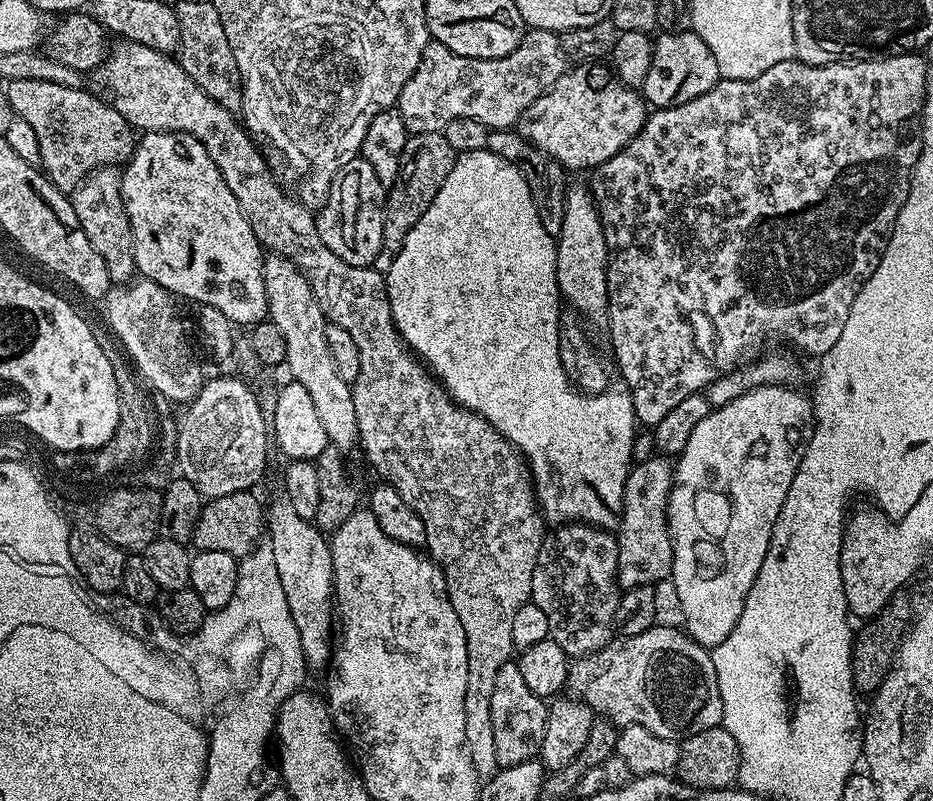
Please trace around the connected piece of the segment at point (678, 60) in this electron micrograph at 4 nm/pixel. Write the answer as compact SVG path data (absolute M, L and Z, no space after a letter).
M694 31L666 32L657 35L654 40L654 58L650 62L650 71L646 74L646 82L642 95L653 109L682 106L682 102L690 102L710 91L721 80L718 62L714 62L714 54L710 54L710 46L702 42L702 38Z

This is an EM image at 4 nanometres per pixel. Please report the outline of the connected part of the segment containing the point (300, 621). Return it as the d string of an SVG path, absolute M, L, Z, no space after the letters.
M286 498L279 499L266 512L266 540L274 550L274 566L278 566L278 578L282 578L286 606L290 606L294 626L298 626L304 663L309 669L327 669L334 656L332 546L313 521L302 519Z

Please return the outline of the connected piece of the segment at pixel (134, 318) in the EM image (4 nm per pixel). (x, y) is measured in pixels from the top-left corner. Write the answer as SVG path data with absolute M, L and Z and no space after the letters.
M143 278L109 287L102 307L113 335L130 357L135 371L148 379L168 400L187 405L202 390L206 379L204 368L192 353L184 320L176 309L177 301L165 288Z

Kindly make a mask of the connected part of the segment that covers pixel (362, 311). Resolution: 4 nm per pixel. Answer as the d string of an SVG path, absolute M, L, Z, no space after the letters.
M120 42L117 44L120 45L117 48L115 45L111 49L110 54L105 55L104 63L98 69L98 77L100 76L101 82L117 96L117 100L114 100L116 109L128 119L128 123L132 125L133 129L139 130L141 133L185 132L194 138L198 138L198 142L202 142L202 146L206 146L206 154L210 154L210 158L214 158L214 166L218 166L222 178L226 178L226 186L230 186L230 194L234 194L234 198L238 198L238 206L242 210L242 214L246 214L246 222L250 222L250 226L254 230L256 237L260 239L261 245L269 253L284 256L290 262L294 262L294 266L298 266L298 270L310 282L310 290L322 310L324 319L329 324L342 326L342 329L346 330L351 338L354 338L354 343L358 348L358 358L361 359L358 376L351 384L352 397L354 398L354 415L358 417L358 434L360 435L358 444L361 449L364 447L364 456L372 463L373 470L380 475L379 479L385 484L394 486L394 490L398 490L398 494L402 494L402 498L406 498L406 502L410 502L410 506L414 506L414 514L418 514L418 518L422 518L422 522L426 526L426 538L428 539L426 545L427 555L431 556L435 560L436 565L444 571L448 601L454 606L454 614L458 614L458 622L462 622L462 630L466 630L466 650L468 651L468 673L466 674L466 746L470 750L470 762L474 762L474 770L481 778L496 775L500 768L500 763L498 762L494 747L494 726L490 722L490 697L492 697L494 691L494 681L498 675L498 670L502 670L502 666L513 659L514 649L512 639L514 638L514 617L518 615L518 610L522 610L524 604L529 603L532 594L534 566L538 558L538 550L542 546L546 535L546 521L541 516L536 503L536 489L532 483L532 474L528 470L528 461L520 455L517 448L501 432L497 432L496 429L489 426L483 416L478 415L477 412L472 412L469 408L459 407L456 401L449 396L443 384L439 383L436 377L428 371L427 367L413 355L408 345L401 340L398 330L394 326L394 318L390 314L390 298L384 285L385 277L381 273L376 272L372 266L355 268L354 266L350 266L350 262L342 262L342 258L338 258L338 254L334 254L330 250L330 246L326 246L326 242L322 242L322 238L318 234L315 215L301 205L297 199L289 195L287 191L284 193L280 189L280 184L272 177L272 172L268 169L268 164L264 161L263 154L256 149L257 141L244 128L241 121L233 113L226 111L221 104L214 102L214 98L206 95L186 74L186 70L182 70L179 59L173 58L167 52L154 50L145 44L134 44L131 42Z

